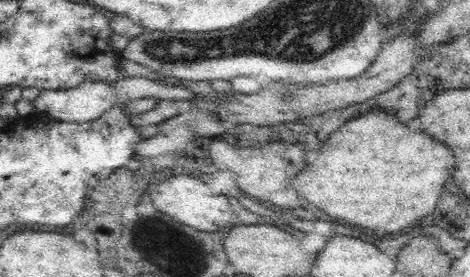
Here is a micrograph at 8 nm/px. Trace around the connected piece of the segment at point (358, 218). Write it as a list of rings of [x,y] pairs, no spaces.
[[[370,112],[342,124],[340,130],[330,134],[324,142],[318,160],[302,170],[294,180],[294,190],[316,204],[332,218],[344,220],[354,226],[364,226],[380,232],[400,232],[414,220],[432,214],[438,204],[446,178],[454,172],[454,156],[448,146],[428,138],[422,132],[412,132],[388,112]]]

